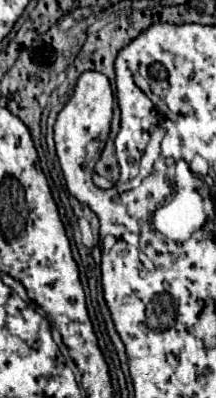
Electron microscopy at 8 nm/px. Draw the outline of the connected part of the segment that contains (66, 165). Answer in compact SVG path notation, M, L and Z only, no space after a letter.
M85 71L81 77L79 77L79 81L77 81L77 85L75 85L75 89L73 89L73 93L71 93L71 97L69 97L69 101L65 103L65 107L59 111L59 115L57 115L57 123L55 123L55 147L57 147L57 157L59 157L59 163L61 163L61 169L63 169L63 175L65 175L65 181L66 181L66 186L67 190L70 195L73 197L77 198L81 203L84 203L88 205L91 210L97 215L99 218L99 223L100 223L100 229L99 229L99 234L101 236L101 227L103 227L103 217L107 217L107 213L111 211L117 211L117 207L115 205L111 205L111 209L109 209L109 205L105 207L103 205L103 191L109 191L108 190L102 190L97 188L93 181L92 181L92 173L93 173L93 167L95 167L95 163L97 163L97 159L101 157L101 151L105 149L105 143L107 143L107 139L109 139L109 131L111 131L111 119L113 119L113 89L111 89L111 83L109 83L109 79L105 77L105 75L101 75L99 71Z

